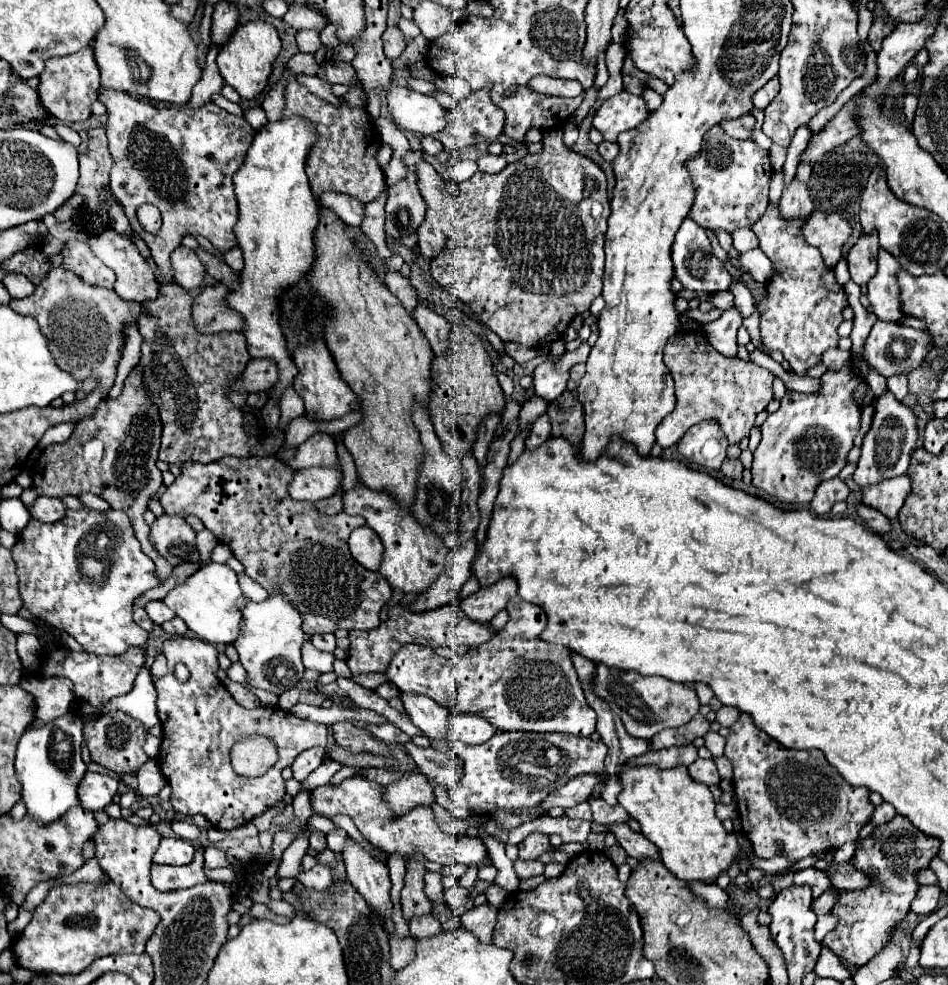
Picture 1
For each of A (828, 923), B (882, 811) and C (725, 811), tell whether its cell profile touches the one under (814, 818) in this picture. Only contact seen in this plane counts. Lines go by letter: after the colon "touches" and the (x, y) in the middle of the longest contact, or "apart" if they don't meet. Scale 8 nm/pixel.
A: apart
B: touches (872, 815)
C: touches (736, 809)

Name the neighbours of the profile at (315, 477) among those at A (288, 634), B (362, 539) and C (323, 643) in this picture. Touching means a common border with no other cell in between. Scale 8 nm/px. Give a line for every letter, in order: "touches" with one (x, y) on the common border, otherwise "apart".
A: apart
B: apart
C: apart

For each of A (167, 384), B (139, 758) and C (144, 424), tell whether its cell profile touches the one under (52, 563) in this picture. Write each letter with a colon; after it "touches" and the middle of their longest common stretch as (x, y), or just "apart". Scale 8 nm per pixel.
A: apart
B: apart
C: touches (139, 542)

